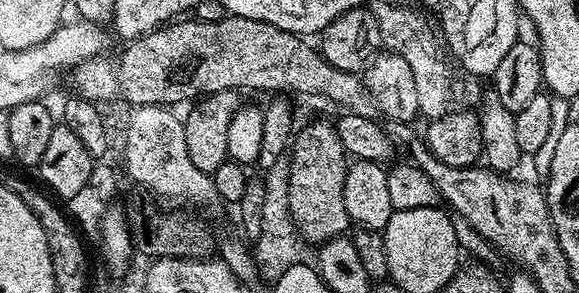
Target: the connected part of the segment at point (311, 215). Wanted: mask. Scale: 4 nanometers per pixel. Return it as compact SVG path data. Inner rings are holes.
M316 120L301 132L299 129L290 145L291 156L292 161L286 165L290 214L301 236L309 244L319 246L335 236L345 235L350 228L344 201L344 183L350 156L344 151L335 123Z

